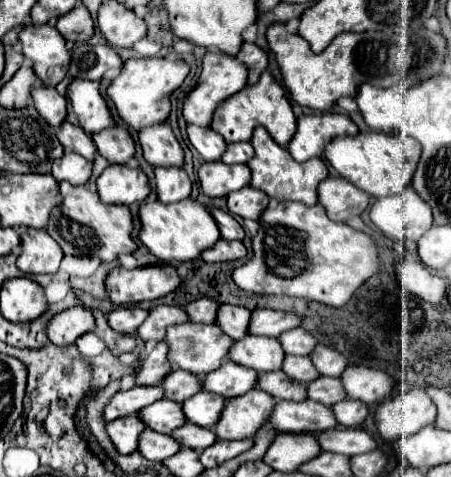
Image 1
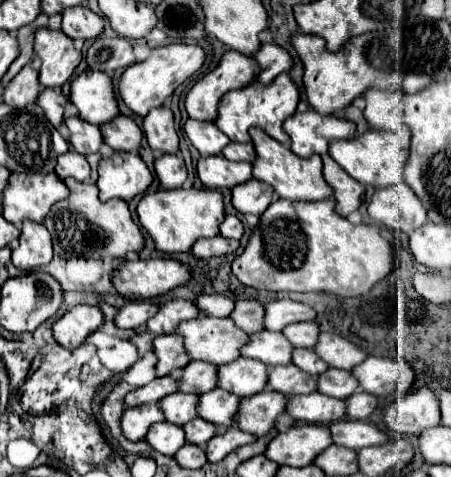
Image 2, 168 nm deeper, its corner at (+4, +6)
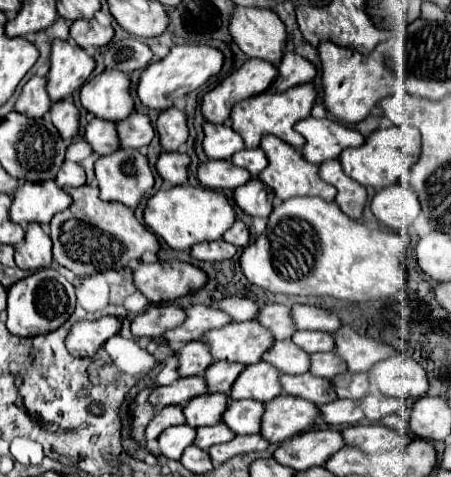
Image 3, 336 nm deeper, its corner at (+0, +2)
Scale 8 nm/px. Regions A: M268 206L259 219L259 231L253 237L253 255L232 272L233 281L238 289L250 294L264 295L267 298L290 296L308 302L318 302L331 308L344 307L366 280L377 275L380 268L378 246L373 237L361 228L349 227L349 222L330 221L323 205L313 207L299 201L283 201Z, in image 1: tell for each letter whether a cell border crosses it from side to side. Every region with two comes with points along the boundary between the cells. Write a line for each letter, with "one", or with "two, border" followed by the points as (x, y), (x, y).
A: one

